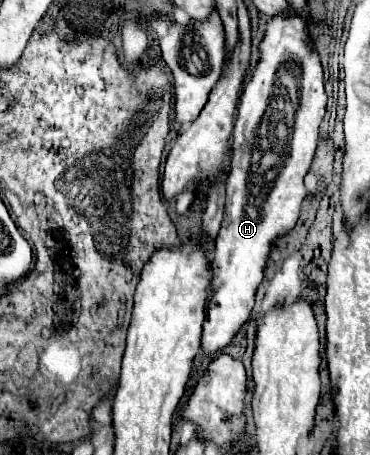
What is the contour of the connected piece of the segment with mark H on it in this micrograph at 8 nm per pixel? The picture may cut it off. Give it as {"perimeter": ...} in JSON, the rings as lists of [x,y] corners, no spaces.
{"perimeter":[[[299,16],[271,18],[267,22],[267,32],[259,50],[261,60],[253,72],[253,80],[243,90],[239,102],[239,118],[233,130],[233,160],[227,178],[225,216],[215,238],[215,278],[207,298],[207,318],[203,322],[201,348],[207,356],[213,356],[221,348],[225,348],[233,340],[237,330],[247,322],[255,304],[255,290],[263,280],[263,270],[267,266],[271,242],[277,236],[289,232],[299,220],[301,202],[307,196],[303,178],[309,172],[319,142],[319,124],[327,106],[327,94],[323,88],[323,68],[317,52],[313,52],[313,46],[307,38],[307,26]]]}

